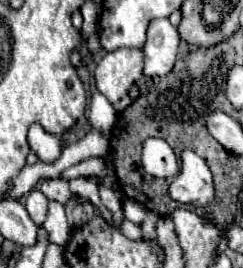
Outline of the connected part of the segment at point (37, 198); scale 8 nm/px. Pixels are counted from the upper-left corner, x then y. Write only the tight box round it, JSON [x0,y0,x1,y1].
[26,190,48,225]

